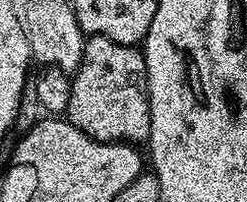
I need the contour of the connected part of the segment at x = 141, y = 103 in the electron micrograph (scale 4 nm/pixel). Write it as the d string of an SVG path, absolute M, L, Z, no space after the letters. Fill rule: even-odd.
M102 35L86 38L81 64L71 75L71 101L64 114L87 137L104 143L141 145L151 133L149 78L140 46L119 45Z

